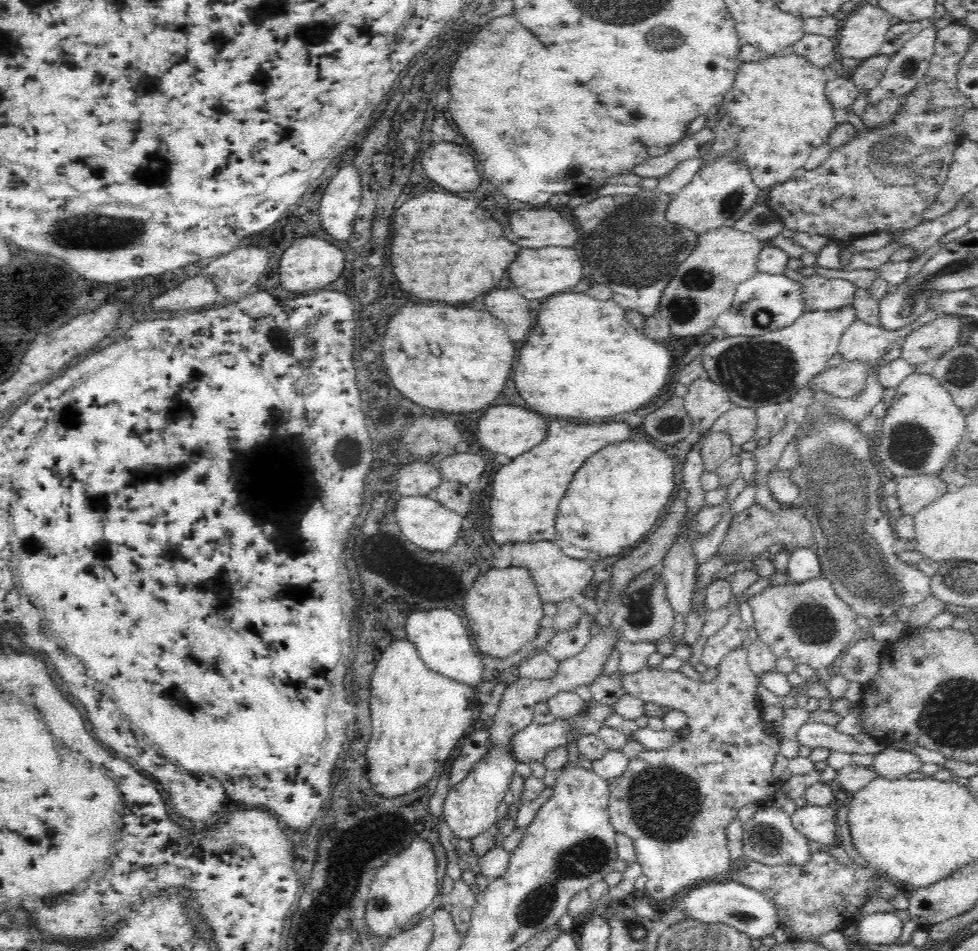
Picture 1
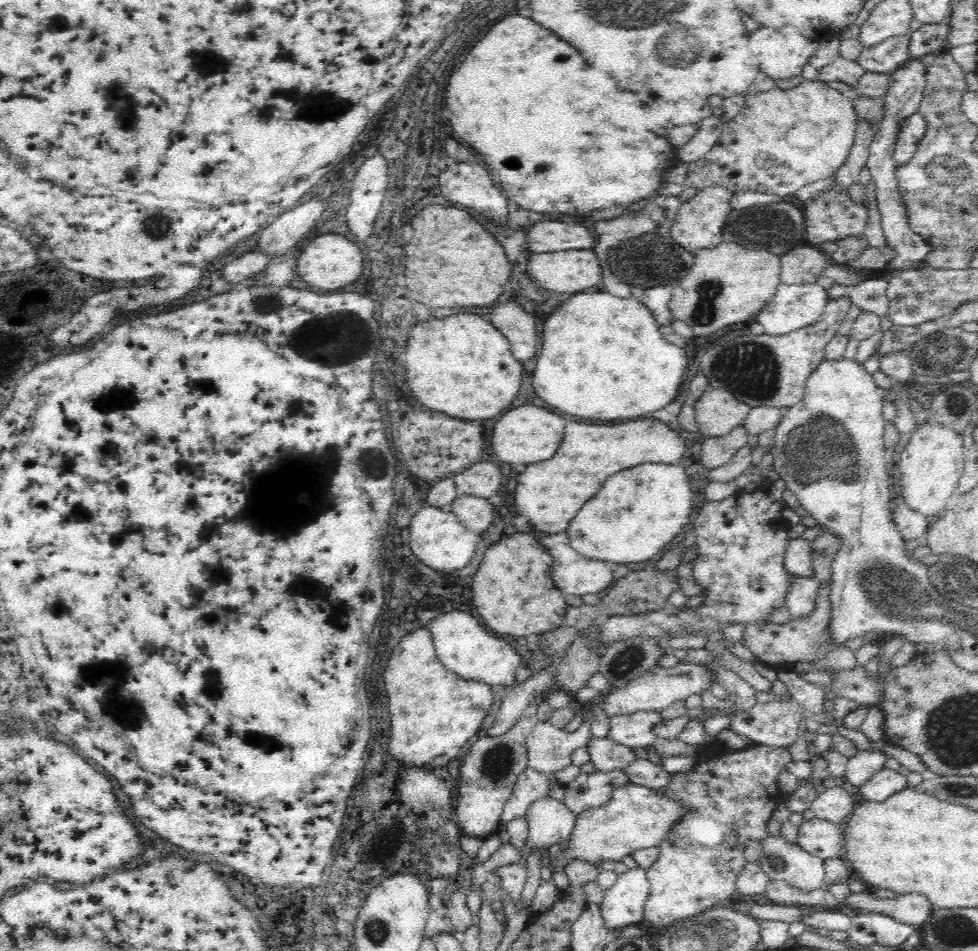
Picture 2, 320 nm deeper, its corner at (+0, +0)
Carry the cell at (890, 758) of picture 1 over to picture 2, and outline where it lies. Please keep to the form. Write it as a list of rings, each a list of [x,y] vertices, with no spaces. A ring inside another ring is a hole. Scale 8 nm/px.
[[[884,768],[877,771],[862,786],[859,786],[859,791],[864,801],[875,800],[876,802],[884,802],[892,794],[896,794],[896,792],[900,792],[906,787],[908,787],[906,776]]]

